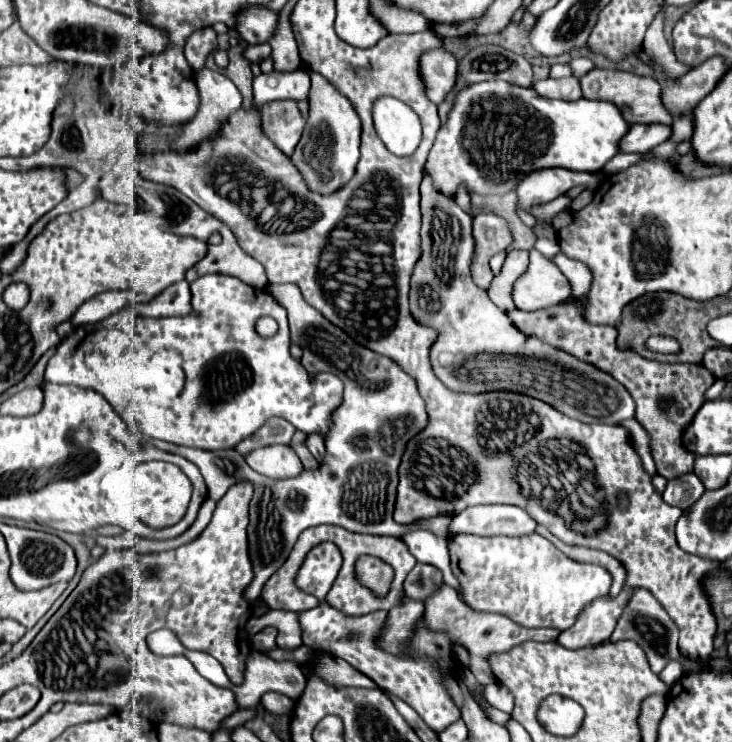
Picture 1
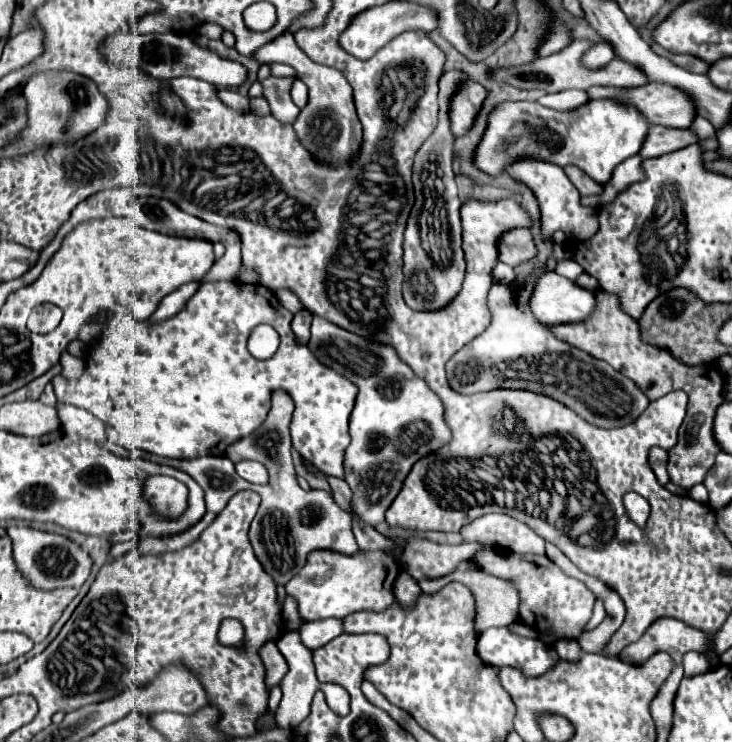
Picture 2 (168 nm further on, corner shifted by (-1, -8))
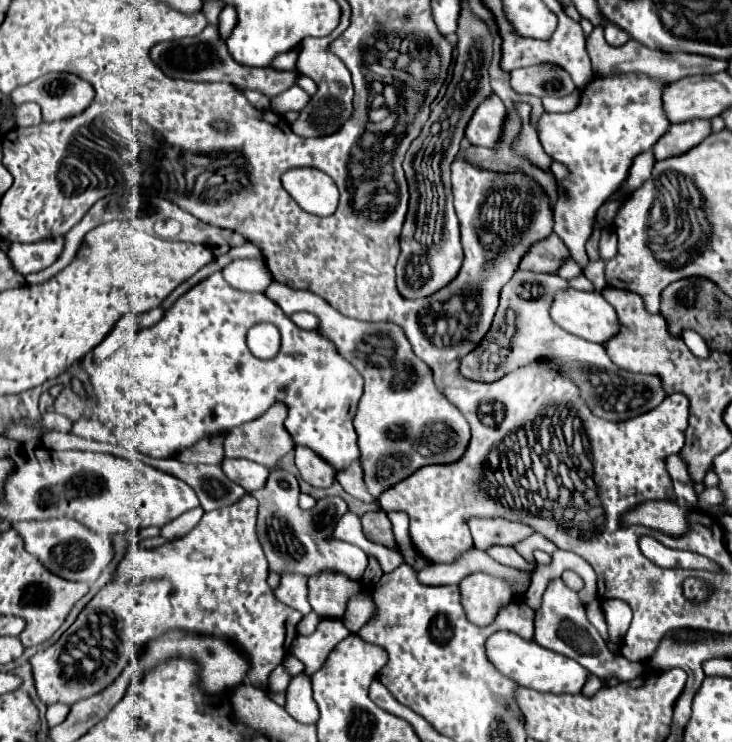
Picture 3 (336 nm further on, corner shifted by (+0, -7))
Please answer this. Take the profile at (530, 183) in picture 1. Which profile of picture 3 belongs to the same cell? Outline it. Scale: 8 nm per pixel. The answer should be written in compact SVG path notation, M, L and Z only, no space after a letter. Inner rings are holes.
M526 119L522 123L522 129L520 133L516 135L514 143L512 143L512 151L518 155L518 157L524 157L526 161L530 161L534 167L542 169L542 171L548 171L552 173L552 159L546 155L544 147L540 145L540 139L538 139L538 133L536 129L532 127L532 123Z

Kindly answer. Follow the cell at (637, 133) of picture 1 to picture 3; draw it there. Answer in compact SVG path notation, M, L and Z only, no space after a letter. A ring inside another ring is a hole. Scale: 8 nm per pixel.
M694 119L694 121L672 125L656 141L654 157L656 159L668 159L668 157L680 155L680 153L692 149L696 143L700 143L700 139L708 137L710 133L712 133L710 123L704 121L704 119Z

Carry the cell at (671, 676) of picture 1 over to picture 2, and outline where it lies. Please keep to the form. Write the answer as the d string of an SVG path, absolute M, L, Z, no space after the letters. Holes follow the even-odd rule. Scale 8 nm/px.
M689 652L689 654L683 656L683 668L685 668L685 676L695 676L695 674L701 674L701 672L709 670L711 662L703 654Z

